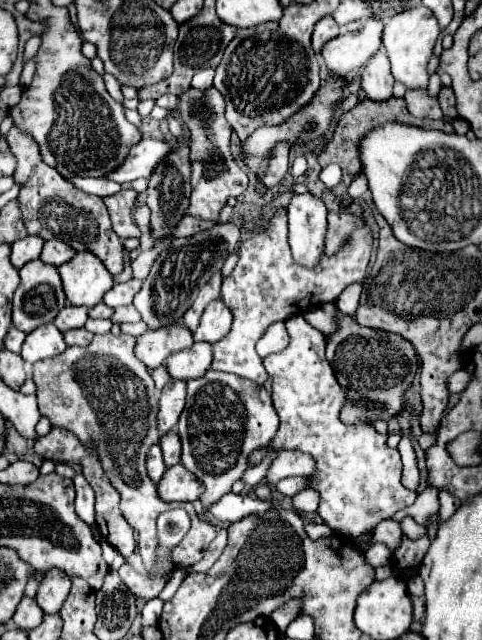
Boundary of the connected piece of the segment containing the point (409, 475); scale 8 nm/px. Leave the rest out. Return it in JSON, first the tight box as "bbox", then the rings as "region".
{"bbox":[399,437,419,489],"region":[[[409,437],[401,439],[399,451],[401,451],[401,457],[403,457],[403,485],[409,487],[409,489],[417,489],[417,485],[419,485],[419,469],[417,469],[415,451],[413,451],[413,445],[411,445]]]}

